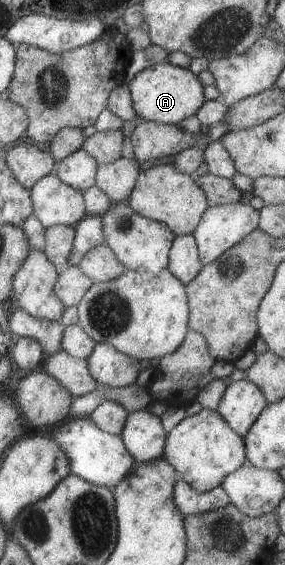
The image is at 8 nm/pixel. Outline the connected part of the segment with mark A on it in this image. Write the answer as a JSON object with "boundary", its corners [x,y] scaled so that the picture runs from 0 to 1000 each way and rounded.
{"boundary":[[[568,108],[498,122],[446,150],[463,175],[463,193],[495,212],[611,221],[674,207],[716,182],[716,161],[695,136],[660,122]]]}

